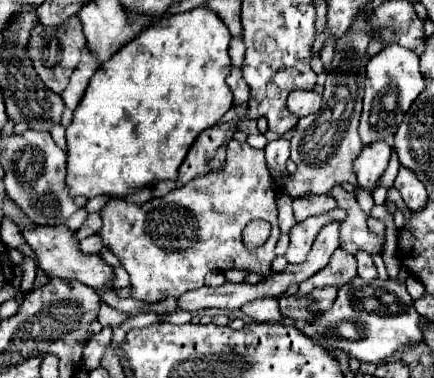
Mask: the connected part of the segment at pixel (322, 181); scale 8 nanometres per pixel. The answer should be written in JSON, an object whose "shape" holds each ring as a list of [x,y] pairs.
{"shape":[[[357,16],[353,30],[347,32],[337,48],[335,58],[331,64],[331,72],[325,80],[325,94],[323,94],[323,108],[315,114],[313,122],[305,122],[301,118],[291,136],[291,160],[297,164],[295,174],[287,180],[287,192],[291,198],[311,196],[311,194],[327,194],[333,186],[351,182],[357,186],[353,174],[353,160],[361,154],[361,140],[357,134],[361,104],[363,104],[363,90],[365,90],[365,66],[367,56],[365,48],[369,44],[369,22],[367,16]]]}

